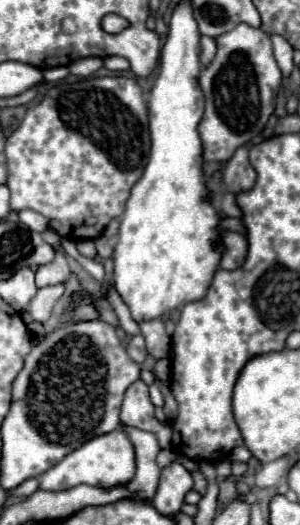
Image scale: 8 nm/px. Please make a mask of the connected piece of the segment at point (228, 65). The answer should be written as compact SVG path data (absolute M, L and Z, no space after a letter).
M239 23L235 29L217 37L217 53L209 67L205 67L199 75L199 85L205 95L205 115L199 123L199 135L203 139L203 157L205 161L229 161L233 153L253 141L265 127L267 119L275 111L275 95L281 87L281 69L273 57L273 47L269 35L263 29L255 29L247 23Z

